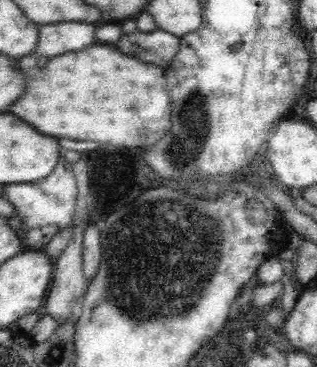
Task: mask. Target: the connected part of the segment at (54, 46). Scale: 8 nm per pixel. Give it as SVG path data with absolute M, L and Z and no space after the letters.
M63 21L52 24L40 24L38 27L39 41L35 51L19 58L19 69L29 71L35 67L37 59L41 56L55 57L71 51L79 52L89 45L96 43L95 25L90 23Z

